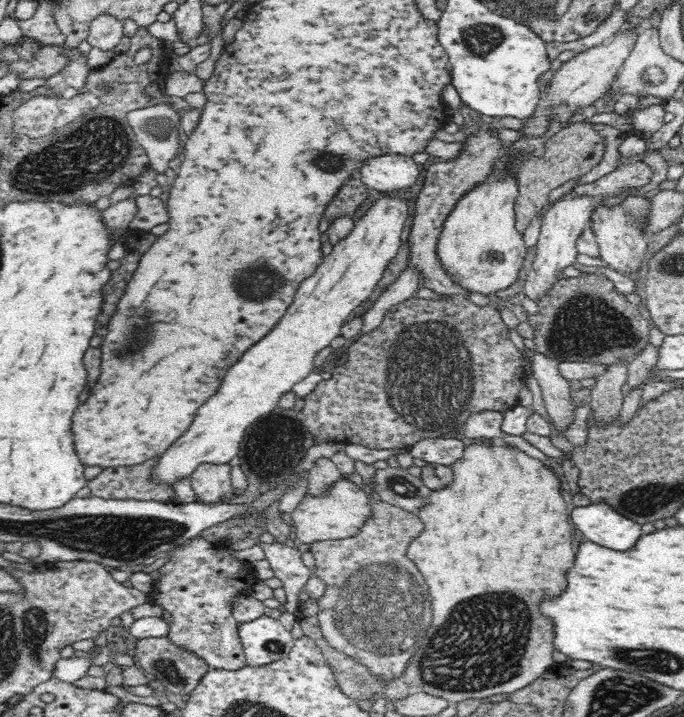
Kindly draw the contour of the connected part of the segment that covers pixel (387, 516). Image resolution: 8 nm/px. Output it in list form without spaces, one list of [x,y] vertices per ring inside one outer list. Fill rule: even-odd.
[[[370,500],[372,516],[360,528],[356,536],[340,538],[338,541],[321,541],[307,546],[316,559],[316,571],[312,572],[326,584],[325,594],[319,598],[317,618],[322,635],[328,644],[344,651],[354,661],[368,667],[371,675],[383,686],[390,679],[403,678],[408,661],[413,657],[422,634],[432,622],[426,580],[414,563],[408,560],[407,548],[425,527],[417,513],[392,506],[382,500]]]

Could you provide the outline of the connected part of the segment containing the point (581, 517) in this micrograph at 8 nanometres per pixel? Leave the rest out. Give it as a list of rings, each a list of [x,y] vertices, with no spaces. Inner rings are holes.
[[[605,502],[574,507],[571,520],[589,542],[620,552],[630,550],[642,536],[641,524],[618,514]]]

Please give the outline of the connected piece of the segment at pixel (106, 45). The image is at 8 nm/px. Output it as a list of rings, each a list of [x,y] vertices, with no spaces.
[[[101,14],[91,20],[87,41],[102,50],[113,49],[124,36],[122,21],[108,14]]]

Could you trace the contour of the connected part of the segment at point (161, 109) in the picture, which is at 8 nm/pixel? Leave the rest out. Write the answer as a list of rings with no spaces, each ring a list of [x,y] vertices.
[[[161,103],[157,106],[132,110],[127,114],[126,119],[134,130],[138,143],[146,149],[151,167],[159,174],[168,170],[168,162],[178,154],[179,132],[181,131],[181,119],[178,113],[168,103]]]

